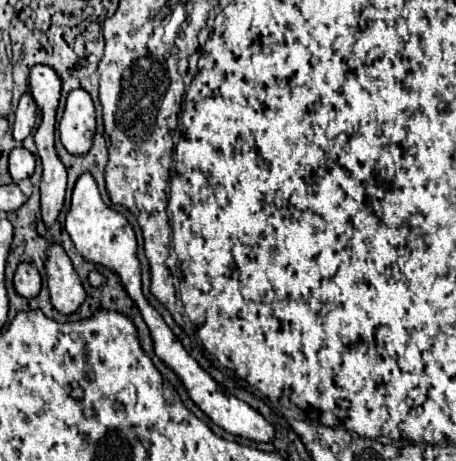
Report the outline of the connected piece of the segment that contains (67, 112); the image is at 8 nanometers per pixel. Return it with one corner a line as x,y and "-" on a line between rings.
84,89
70,91
60,121
62,145
72,155
84,155
92,147
94,129
96,129
96,111
90,93

